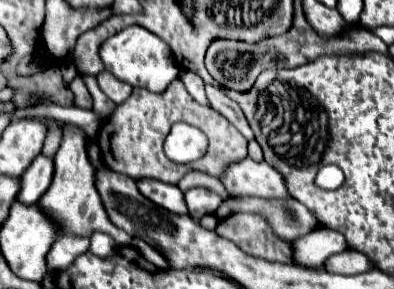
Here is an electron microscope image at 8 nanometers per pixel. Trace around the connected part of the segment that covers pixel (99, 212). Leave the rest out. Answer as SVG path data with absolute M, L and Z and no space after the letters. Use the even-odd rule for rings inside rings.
M64 124L62 128L62 144L60 150L54 156L54 180L46 194L40 198L40 206L46 214L50 214L56 224L62 228L64 234L76 234L76 236L90 236L92 232L106 232L110 234L118 246L128 246L132 237L124 230L117 228L106 216L104 204L100 200L100 194L94 186L96 172L90 164L86 144L96 140L94 136L88 136L80 126L76 124Z

